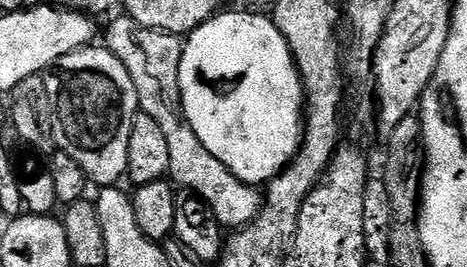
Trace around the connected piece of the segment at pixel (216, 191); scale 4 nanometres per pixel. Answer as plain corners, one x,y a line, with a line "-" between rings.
121,17
109,25
106,46
118,61
122,61
122,65
126,65
126,73
130,73
136,86
140,110
158,121
166,137
170,148
168,175
171,182
202,197
202,201
214,209
214,217
218,217
221,228
236,229
249,222
261,206
261,192
253,184
234,177
234,173
230,173
230,169
222,165
222,161
218,161
202,141
198,141
198,133
194,133
184,115
180,92
180,58
184,52
181,36
146,29
138,25
138,21

